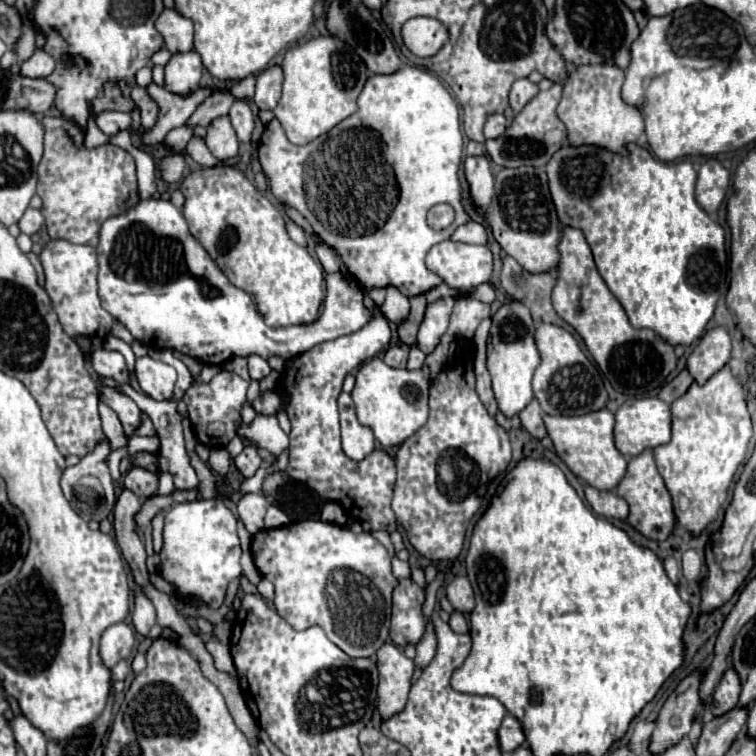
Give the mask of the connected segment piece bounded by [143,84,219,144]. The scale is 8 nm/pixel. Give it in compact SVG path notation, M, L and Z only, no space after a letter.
M151 84L149 88L149 94L151 98L159 104L159 120L155 124L153 130L149 132L143 132L143 142L145 144L159 144L163 142L165 134L175 128L175 126L183 126L189 116L197 110L199 104L203 104L211 94L219 92L217 88L197 88L185 96L179 96L179 94L173 94L157 84Z

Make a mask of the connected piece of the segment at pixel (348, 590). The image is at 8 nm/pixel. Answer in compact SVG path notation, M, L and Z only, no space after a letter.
M303 520L281 528L265 528L253 534L251 554L257 570L263 578L275 586L273 604L281 618L285 618L295 630L307 626L321 626L331 642L335 642L351 658L371 658L389 638L389 616L391 616L391 594L399 580L391 572L391 558L383 544L371 534L355 534L343 526Z

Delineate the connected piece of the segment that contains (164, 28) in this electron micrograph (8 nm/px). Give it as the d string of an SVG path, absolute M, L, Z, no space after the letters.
M163 10L155 22L155 28L165 40L165 48L173 54L189 52L193 48L193 22L181 16L177 10Z

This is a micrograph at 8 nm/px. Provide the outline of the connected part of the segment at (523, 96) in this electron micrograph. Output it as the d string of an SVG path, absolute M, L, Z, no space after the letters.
M521 78L513 84L511 88L511 94L509 94L509 106L513 108L513 112L519 112L523 110L523 106L539 92L539 86L529 82L527 78Z

